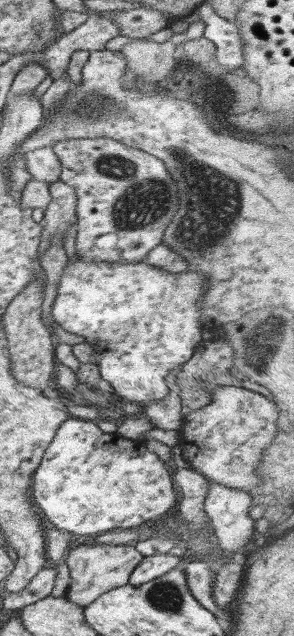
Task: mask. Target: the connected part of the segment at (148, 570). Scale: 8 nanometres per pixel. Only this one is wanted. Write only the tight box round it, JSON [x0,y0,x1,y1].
[129,553,184,586]

